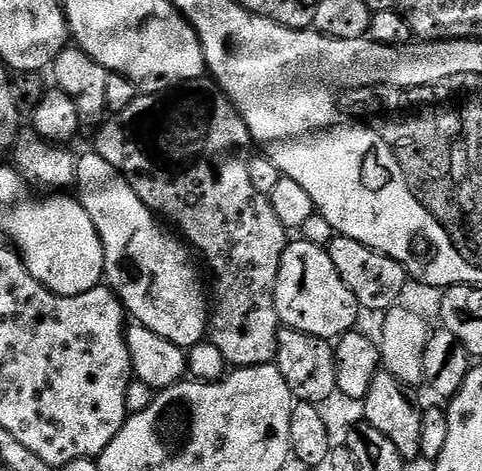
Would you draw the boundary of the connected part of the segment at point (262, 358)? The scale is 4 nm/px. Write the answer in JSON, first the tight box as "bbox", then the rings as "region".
{"bbox":[94,80,289,367],"region":[[[214,80],[184,82],[183,85],[176,86],[162,94],[143,94],[136,97],[135,102],[129,104],[129,108],[125,108],[119,114],[111,114],[103,125],[98,127],[96,134],[99,135],[95,138],[94,153],[99,154],[101,160],[109,160],[109,164],[113,164],[113,168],[117,168],[117,172],[121,172],[123,177],[127,179],[127,182],[133,188],[133,192],[137,192],[137,196],[141,196],[143,203],[160,219],[166,220],[168,223],[171,221],[176,226],[174,229],[194,247],[198,257],[202,261],[204,258],[207,261],[208,268],[215,273],[213,313],[209,318],[209,341],[217,344],[217,348],[221,348],[221,356],[225,356],[228,367],[272,365],[277,356],[281,329],[279,313],[275,307],[275,285],[277,284],[283,254],[287,251],[289,232],[283,227],[281,220],[277,220],[277,212],[273,212],[268,195],[259,194],[257,188],[253,188],[253,180],[249,180],[249,162],[253,157],[253,143],[249,128],[243,117],[237,112],[237,108],[227,99],[227,95],[219,89],[219,85]]]}

